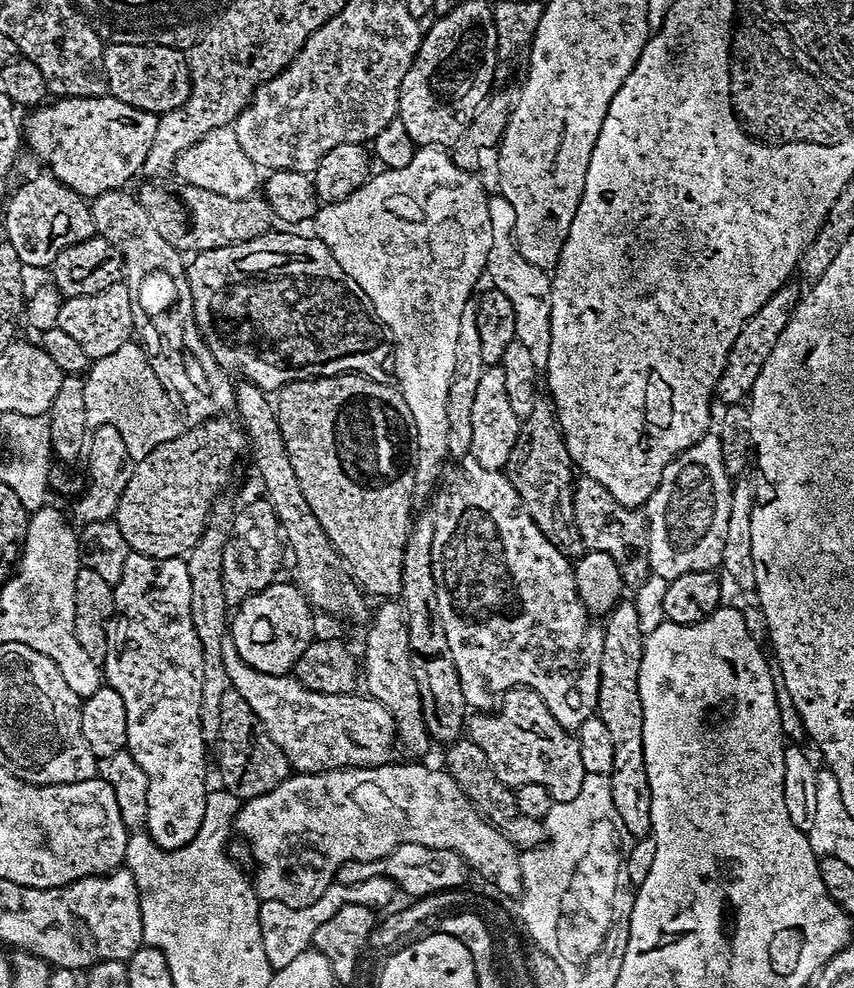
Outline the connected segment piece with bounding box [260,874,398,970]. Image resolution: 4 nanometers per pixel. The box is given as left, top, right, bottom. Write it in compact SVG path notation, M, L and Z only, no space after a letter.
M371 876L371 878L357 884L342 884L334 882L318 898L318 902L310 902L310 906L295 908L286 906L286 902L274 902L265 900L260 906L260 933L262 934L262 950L266 950L266 962L275 970L282 966L290 966L298 954L309 951L312 948L314 934L318 934L318 926L330 922L338 910L342 910L347 904L357 904L363 908L381 910L392 900L392 895L397 895L398 889L387 876Z

